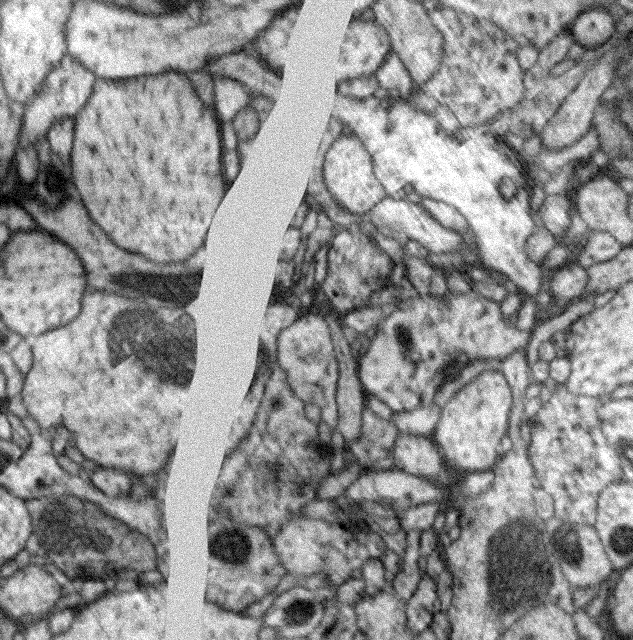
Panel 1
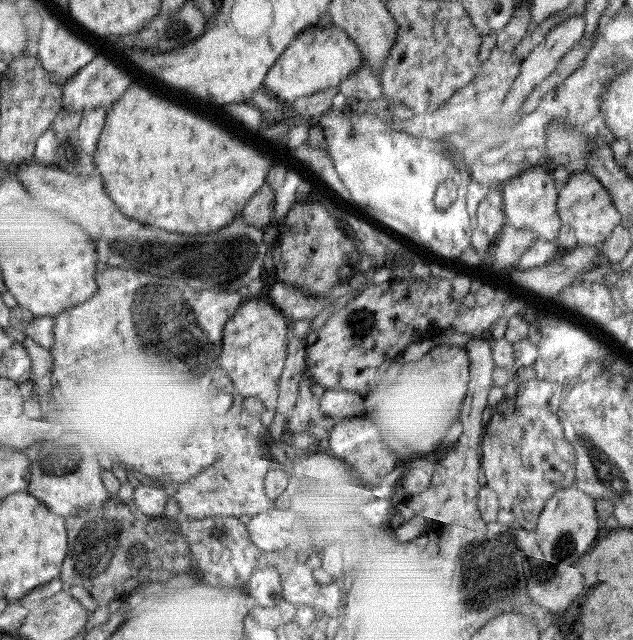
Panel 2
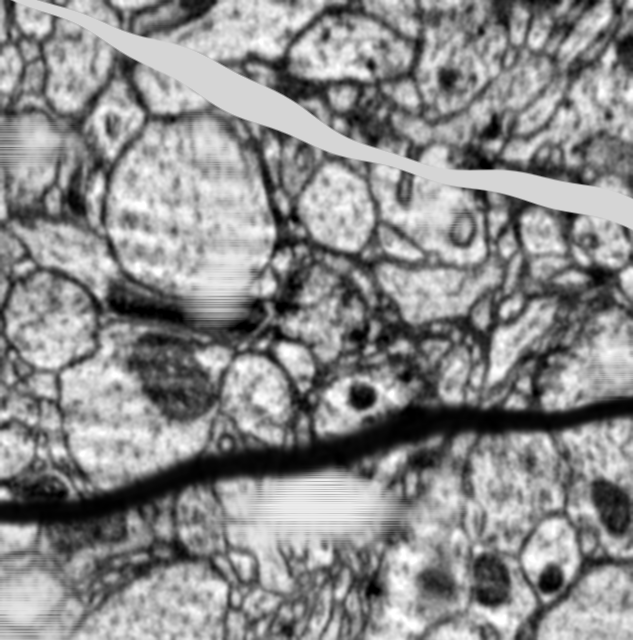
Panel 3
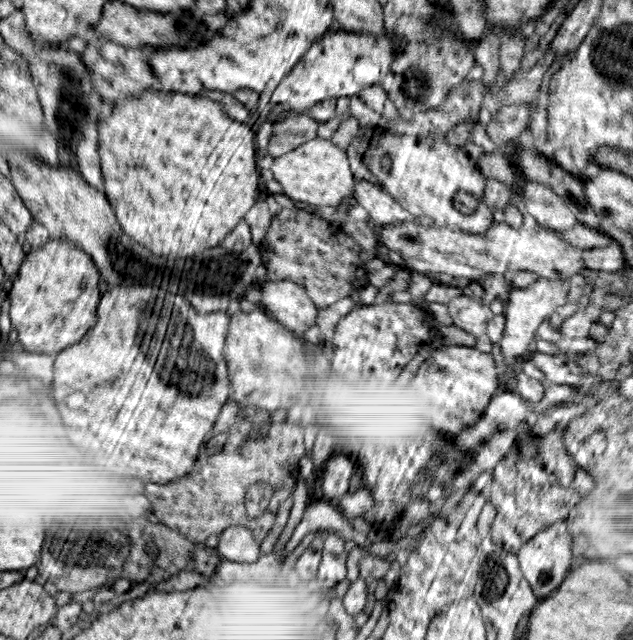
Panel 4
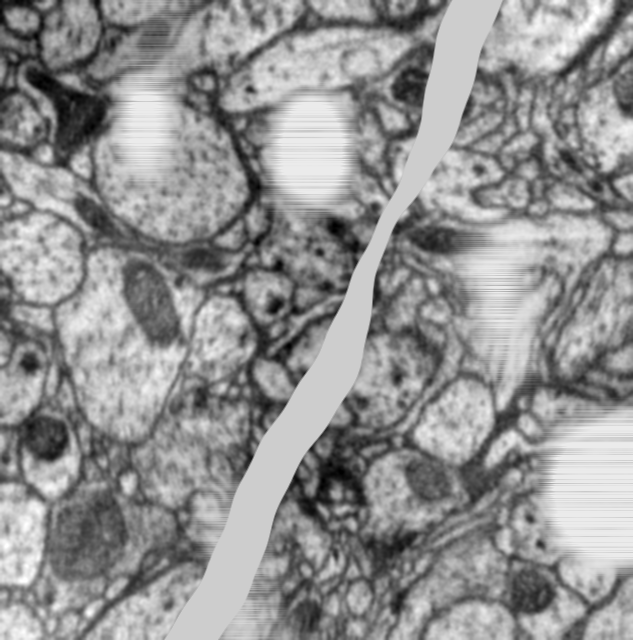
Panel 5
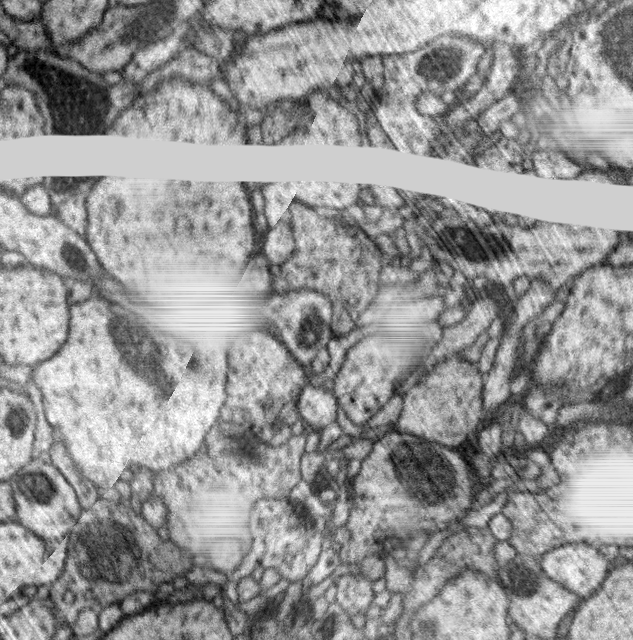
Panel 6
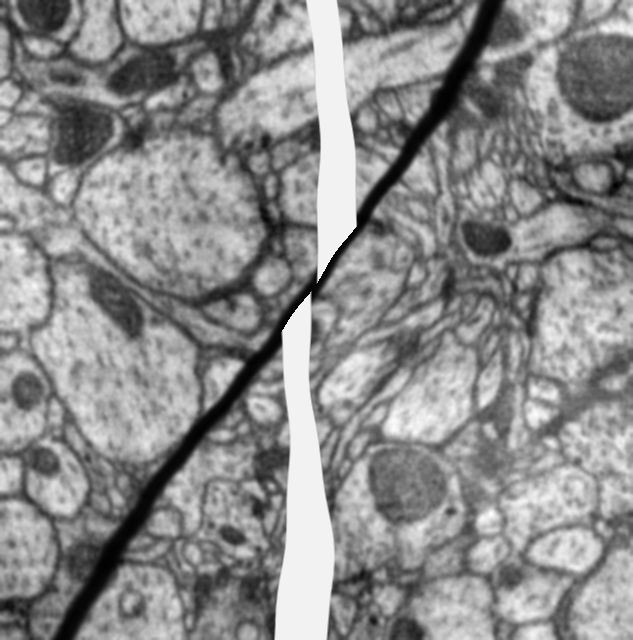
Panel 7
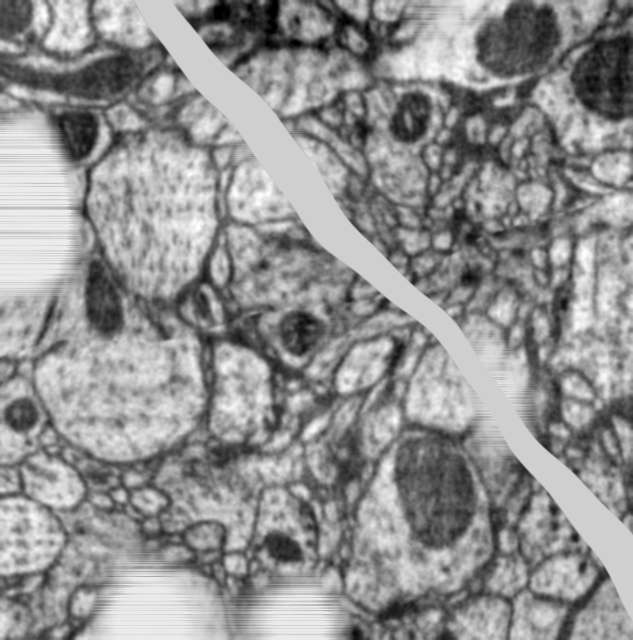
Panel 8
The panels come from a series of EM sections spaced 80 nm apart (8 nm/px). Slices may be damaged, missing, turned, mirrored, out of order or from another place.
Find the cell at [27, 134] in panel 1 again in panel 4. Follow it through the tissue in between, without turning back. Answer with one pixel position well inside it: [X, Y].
[114, 70]

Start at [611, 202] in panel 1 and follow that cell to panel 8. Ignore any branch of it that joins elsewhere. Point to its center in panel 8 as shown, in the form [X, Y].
[535, 199]

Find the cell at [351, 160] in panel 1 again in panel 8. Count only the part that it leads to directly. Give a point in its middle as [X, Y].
[263, 190]

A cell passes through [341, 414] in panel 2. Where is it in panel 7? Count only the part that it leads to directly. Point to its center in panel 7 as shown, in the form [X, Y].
[264, 410]

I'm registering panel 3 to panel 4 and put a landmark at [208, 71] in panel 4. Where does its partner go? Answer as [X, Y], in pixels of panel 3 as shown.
[204, 43]

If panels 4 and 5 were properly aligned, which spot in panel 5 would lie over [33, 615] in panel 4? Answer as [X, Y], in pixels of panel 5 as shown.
[30, 636]

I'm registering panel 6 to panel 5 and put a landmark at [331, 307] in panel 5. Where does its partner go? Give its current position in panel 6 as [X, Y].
[363, 322]

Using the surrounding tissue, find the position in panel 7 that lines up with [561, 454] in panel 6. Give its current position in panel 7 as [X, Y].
[564, 427]

